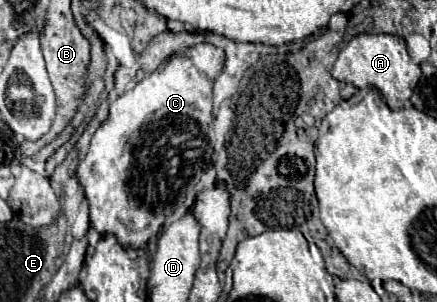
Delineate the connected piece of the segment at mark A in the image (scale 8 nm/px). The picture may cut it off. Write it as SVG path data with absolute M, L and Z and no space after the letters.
M360 33L356 35L338 55L334 67L332 67L332 77L344 83L350 83L358 89L364 87L376 87L380 89L380 93L384 95L384 101L388 103L388 107L392 111L404 106L412 91L418 85L420 79L420 67L410 59L408 49L406 49L406 41L398 35L390 35L390 33L378 33L378 35L370 35L370 33Z

